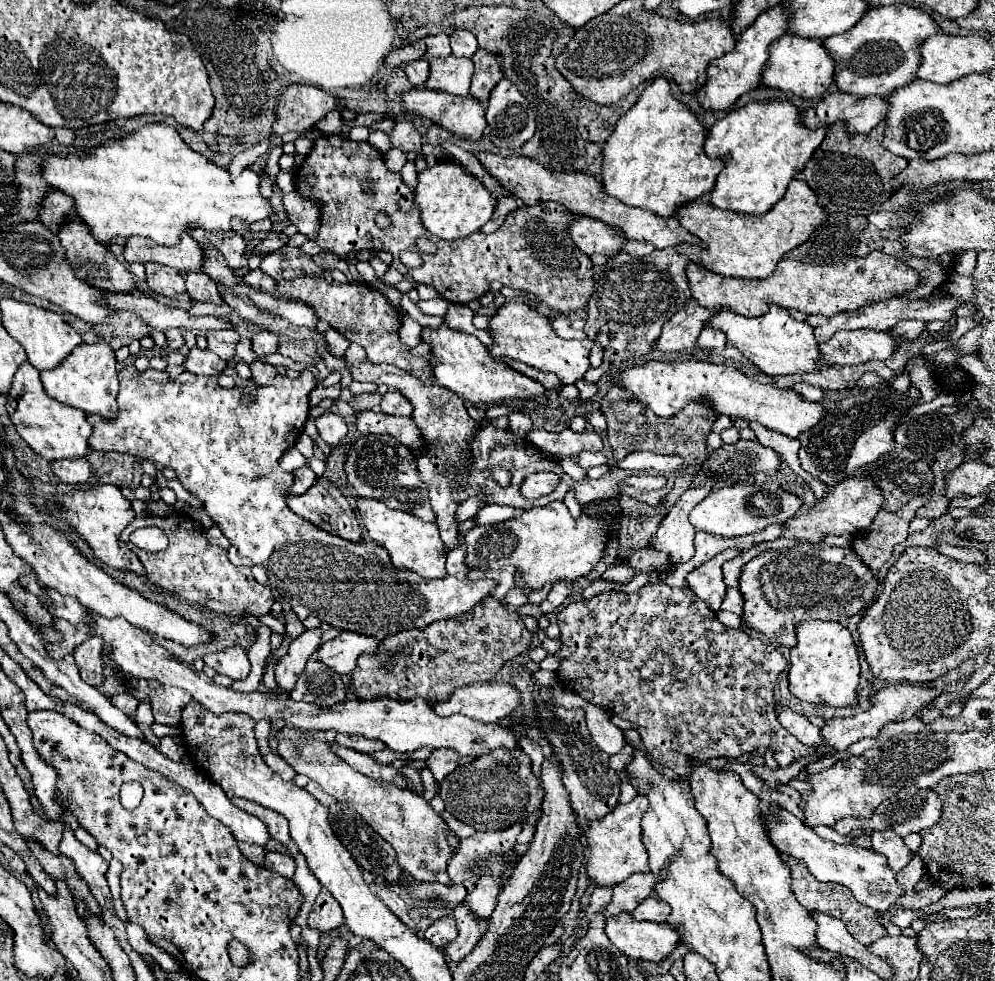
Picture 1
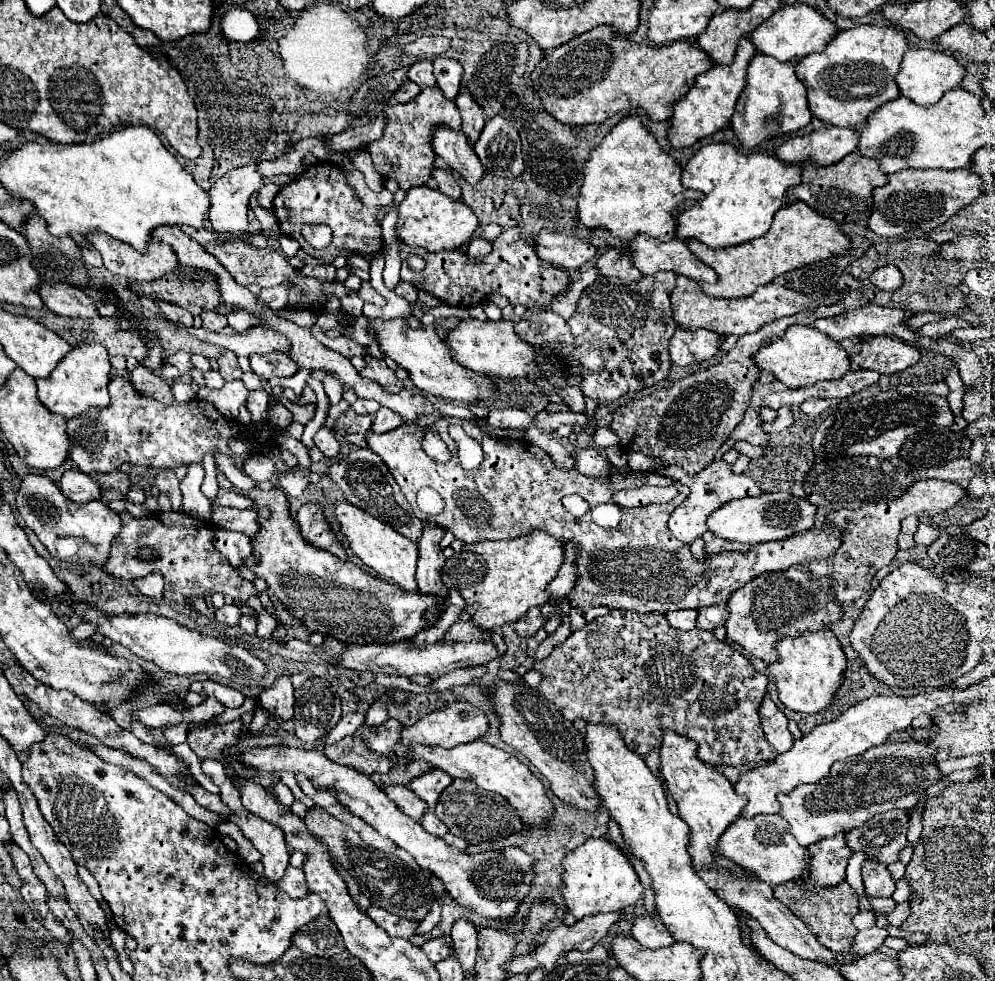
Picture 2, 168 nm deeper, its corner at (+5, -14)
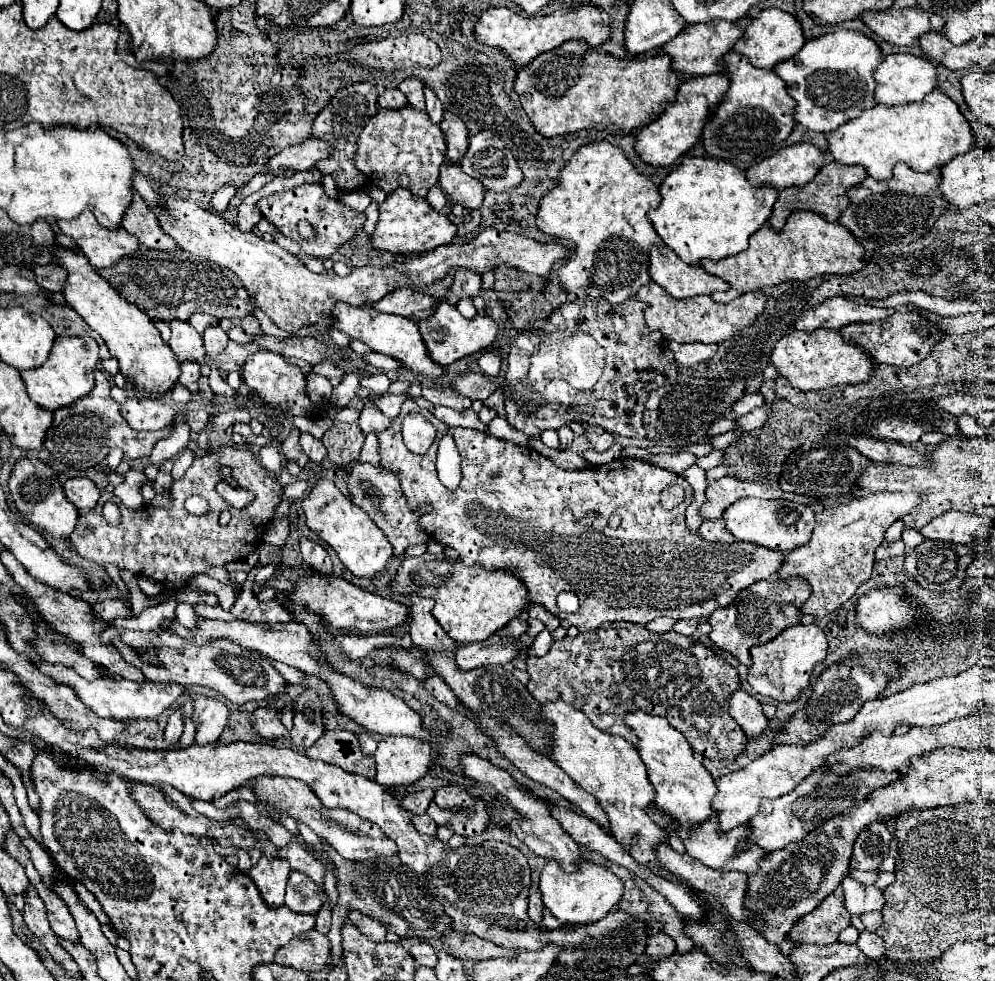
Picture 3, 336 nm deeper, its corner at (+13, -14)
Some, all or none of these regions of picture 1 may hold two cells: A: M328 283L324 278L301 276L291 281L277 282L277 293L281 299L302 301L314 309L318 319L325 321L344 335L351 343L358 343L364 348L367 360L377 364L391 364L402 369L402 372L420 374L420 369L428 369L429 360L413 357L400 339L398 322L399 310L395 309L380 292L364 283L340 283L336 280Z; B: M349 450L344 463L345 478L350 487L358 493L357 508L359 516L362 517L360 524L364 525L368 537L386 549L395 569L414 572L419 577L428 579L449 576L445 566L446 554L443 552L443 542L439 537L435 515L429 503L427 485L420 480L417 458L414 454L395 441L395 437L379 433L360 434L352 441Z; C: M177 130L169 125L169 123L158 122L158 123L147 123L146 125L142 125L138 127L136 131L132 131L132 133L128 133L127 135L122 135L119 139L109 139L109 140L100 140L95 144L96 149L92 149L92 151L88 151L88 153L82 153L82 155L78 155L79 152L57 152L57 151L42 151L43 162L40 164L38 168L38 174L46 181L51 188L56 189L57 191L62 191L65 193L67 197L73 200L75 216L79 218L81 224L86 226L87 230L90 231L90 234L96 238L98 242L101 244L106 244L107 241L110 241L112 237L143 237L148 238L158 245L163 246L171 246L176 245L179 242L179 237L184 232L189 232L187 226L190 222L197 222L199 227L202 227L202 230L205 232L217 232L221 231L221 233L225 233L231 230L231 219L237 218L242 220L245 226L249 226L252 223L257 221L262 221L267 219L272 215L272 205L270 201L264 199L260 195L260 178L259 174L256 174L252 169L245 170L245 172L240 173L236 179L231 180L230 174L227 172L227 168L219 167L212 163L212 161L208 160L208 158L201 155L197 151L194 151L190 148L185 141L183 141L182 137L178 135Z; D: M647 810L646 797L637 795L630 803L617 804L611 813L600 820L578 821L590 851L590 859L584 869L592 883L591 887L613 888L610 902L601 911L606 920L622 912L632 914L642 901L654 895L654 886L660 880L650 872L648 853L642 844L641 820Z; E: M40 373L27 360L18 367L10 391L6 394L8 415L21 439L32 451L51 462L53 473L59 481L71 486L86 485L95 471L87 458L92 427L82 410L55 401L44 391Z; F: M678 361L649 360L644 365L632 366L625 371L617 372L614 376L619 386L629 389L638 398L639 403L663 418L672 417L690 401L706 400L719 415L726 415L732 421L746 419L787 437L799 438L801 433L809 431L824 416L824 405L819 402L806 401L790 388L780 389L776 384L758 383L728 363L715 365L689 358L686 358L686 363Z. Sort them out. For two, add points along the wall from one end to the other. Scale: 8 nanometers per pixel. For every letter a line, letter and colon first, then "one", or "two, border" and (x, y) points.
A: one
B: two, border (358, 497), (376, 498), (392, 508), (408, 512), (421, 520), (434, 522)
C: one
D: two, border (649, 872), (632, 873), (612, 887)
E: two, border (86, 456), (61, 458), (51, 462)
F: one

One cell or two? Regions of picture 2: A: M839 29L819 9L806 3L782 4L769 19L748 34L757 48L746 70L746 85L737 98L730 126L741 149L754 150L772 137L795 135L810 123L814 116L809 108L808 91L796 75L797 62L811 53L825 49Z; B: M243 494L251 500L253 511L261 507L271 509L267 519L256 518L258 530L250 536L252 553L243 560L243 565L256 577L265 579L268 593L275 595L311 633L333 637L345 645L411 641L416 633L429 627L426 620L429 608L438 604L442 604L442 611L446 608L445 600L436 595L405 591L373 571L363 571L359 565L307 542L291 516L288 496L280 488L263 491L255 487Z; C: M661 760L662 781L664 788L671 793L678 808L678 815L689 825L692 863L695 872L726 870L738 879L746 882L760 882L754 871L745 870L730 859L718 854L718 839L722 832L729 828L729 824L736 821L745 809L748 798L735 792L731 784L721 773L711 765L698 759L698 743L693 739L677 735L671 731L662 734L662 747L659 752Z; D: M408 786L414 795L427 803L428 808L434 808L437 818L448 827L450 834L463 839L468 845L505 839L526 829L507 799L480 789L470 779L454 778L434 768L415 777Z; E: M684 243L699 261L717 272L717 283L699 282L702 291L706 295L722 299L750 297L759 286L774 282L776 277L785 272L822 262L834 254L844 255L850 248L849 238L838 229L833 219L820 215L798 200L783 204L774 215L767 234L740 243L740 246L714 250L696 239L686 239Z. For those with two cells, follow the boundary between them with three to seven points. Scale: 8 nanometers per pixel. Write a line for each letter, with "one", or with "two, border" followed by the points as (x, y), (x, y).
A: two, border (757, 52), (763, 52), (779, 60), (792, 60), (796, 62)
B: one
C: one
D: two, border (454, 778), (440, 793), (434, 808)
E: one

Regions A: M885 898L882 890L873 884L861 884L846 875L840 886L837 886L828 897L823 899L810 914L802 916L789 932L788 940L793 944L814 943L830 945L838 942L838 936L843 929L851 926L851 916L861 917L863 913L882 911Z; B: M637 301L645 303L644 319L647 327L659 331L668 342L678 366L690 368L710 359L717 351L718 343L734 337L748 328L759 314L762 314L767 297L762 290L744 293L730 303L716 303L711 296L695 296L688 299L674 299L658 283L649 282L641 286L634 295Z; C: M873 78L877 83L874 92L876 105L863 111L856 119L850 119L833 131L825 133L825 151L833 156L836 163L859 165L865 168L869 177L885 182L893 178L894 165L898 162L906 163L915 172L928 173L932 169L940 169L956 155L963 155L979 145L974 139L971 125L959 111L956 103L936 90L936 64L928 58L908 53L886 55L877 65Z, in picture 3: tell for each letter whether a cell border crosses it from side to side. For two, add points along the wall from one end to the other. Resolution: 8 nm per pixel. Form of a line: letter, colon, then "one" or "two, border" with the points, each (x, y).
A: two, border (841, 886), (844, 909), (850, 916)
B: two, border (667, 341), (674, 340), (686, 343), (698, 341), (717, 344)
C: two, border (935, 90), (931, 90), (918, 102), (894, 105), (876, 104)

